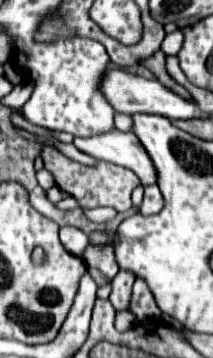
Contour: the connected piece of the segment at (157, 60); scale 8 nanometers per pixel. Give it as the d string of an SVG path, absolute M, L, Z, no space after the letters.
M157 51L157 55L153 55L151 59L145 59L143 65L155 75L155 79L157 79L159 83L163 83L163 87L167 87L169 91L175 91L175 93L177 93L179 97L183 97L183 99L193 101L193 99L189 97L187 89L183 89L181 85L177 85L177 83L167 75L167 71L165 71L165 55L163 55L163 51Z

